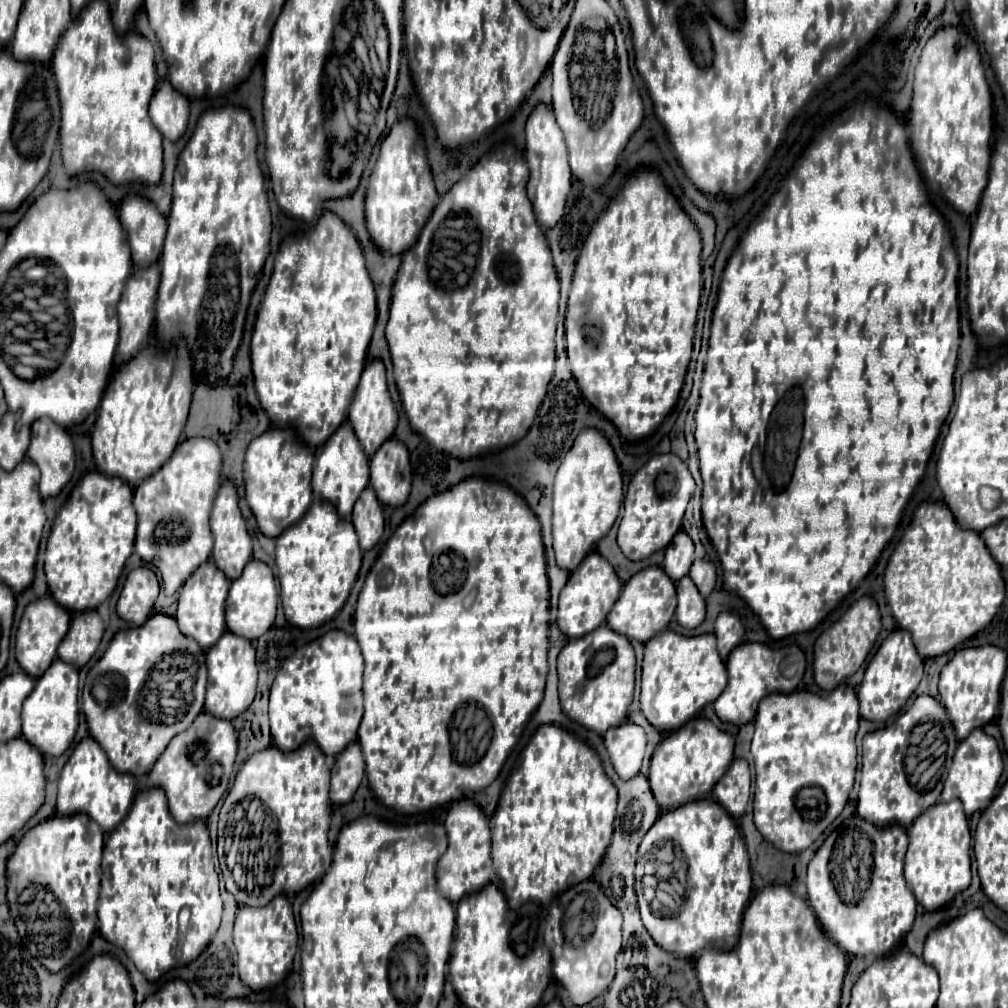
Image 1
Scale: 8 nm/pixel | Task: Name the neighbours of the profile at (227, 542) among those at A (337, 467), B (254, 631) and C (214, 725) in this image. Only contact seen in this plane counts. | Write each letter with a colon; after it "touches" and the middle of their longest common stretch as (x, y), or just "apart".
A: apart
B: touches (243, 569)
C: apart

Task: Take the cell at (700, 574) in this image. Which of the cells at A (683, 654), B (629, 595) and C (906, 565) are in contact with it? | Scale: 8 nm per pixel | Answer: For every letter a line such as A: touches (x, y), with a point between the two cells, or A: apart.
A: apart
B: apart
C: apart

